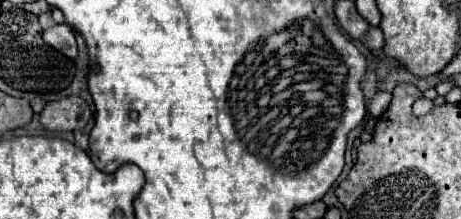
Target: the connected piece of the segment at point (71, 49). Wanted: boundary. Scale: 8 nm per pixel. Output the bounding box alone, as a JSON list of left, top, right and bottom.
[42,25,78,59]

